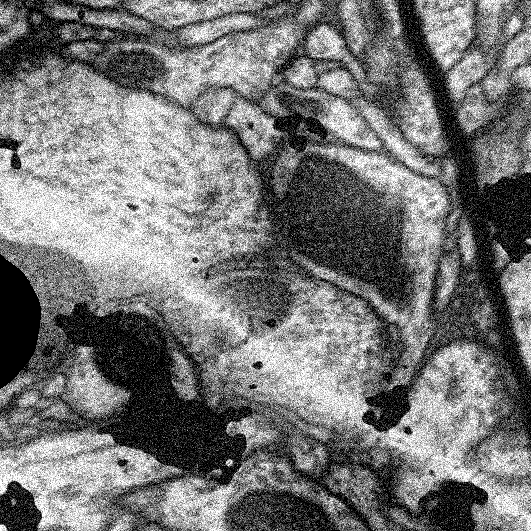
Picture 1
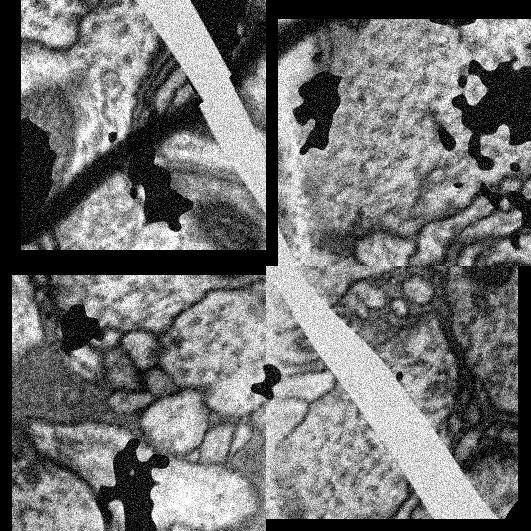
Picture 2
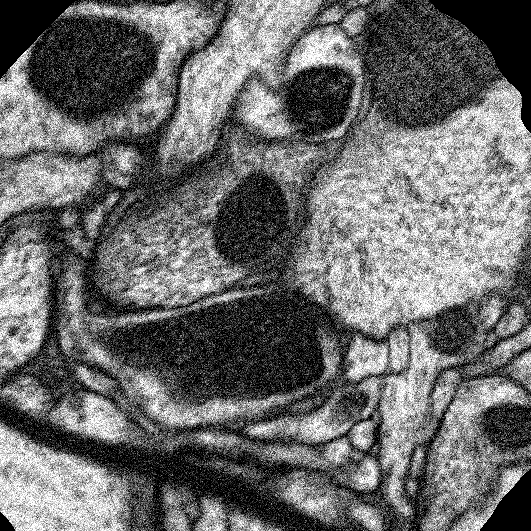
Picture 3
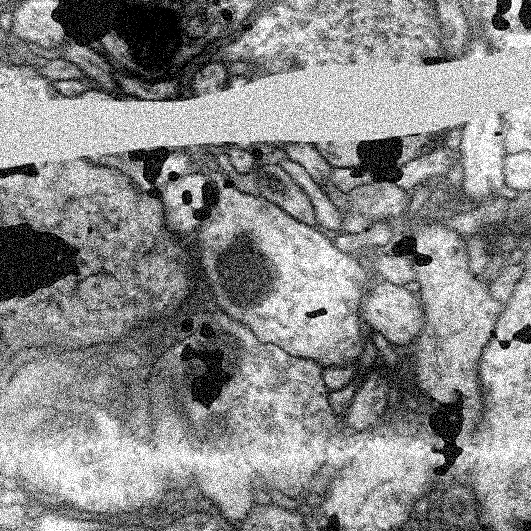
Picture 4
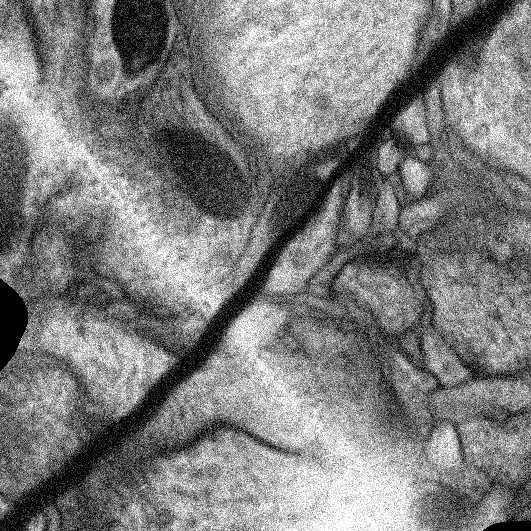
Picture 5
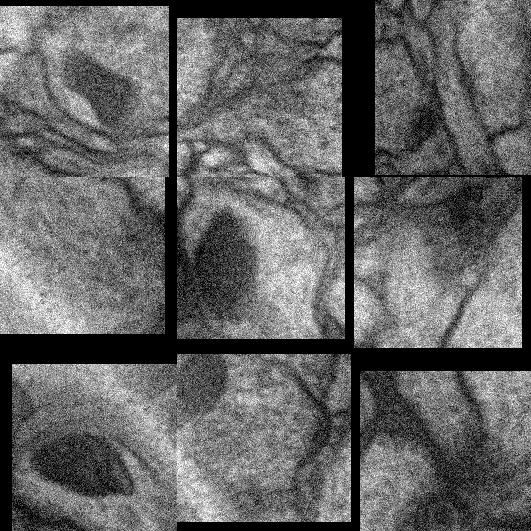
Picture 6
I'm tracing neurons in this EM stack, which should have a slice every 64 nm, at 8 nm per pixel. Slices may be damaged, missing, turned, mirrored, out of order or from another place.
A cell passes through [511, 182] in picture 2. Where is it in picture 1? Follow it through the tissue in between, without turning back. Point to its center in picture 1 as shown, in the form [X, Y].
[84, 52]

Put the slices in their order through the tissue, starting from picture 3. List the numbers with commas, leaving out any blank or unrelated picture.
3, 1, 5, 6, 4, 2

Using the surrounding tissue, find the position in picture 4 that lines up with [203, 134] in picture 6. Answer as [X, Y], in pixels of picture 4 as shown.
[241, 50]

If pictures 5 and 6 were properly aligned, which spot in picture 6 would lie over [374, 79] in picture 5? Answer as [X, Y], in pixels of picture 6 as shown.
[93, 199]

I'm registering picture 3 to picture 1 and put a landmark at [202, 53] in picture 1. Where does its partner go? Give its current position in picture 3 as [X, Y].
[426, 383]

